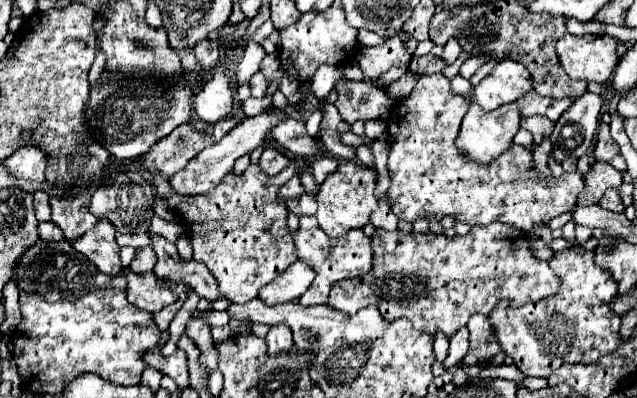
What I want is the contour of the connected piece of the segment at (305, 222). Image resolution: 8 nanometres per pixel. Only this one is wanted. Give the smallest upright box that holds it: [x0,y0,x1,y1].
[291,216,373,306]

